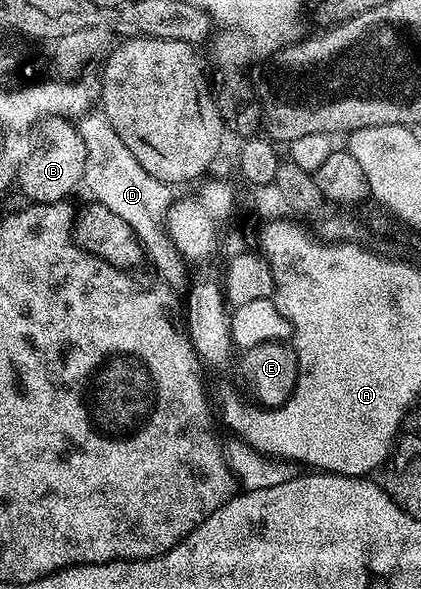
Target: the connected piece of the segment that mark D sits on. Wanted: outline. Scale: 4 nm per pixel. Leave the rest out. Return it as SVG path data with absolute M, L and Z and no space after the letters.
M85 112L75 122L79 136L83 136L83 144L87 148L84 189L89 189L89 198L94 203L105 205L131 226L141 242L148 265L157 269L158 276L165 280L164 285L170 291L188 291L191 283L189 284L189 270L185 267L187 259L177 250L166 225L169 207L175 198L175 194L169 191L172 190L170 183L151 176L151 172L147 172L147 168L143 168L143 164L139 164L135 156L131 156L131 148L127 148L127 144L119 140L119 132L111 128L105 113L96 113Z

